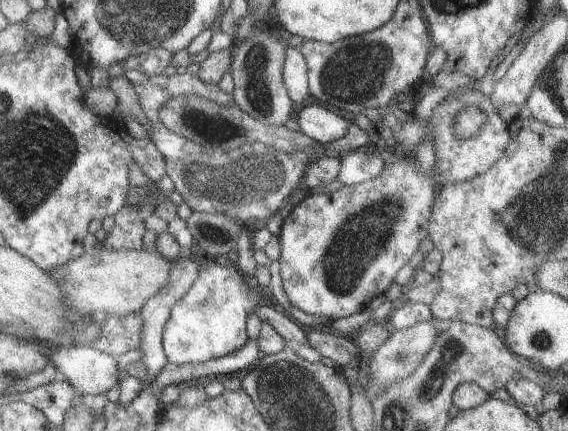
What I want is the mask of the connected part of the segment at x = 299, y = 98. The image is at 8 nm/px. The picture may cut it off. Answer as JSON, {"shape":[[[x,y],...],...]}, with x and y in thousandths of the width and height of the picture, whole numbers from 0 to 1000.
{"shape":[[[505,107],[496,155],[498,190],[507,225],[526,251],[548,232],[540,186],[540,151],[526,109]]]}

